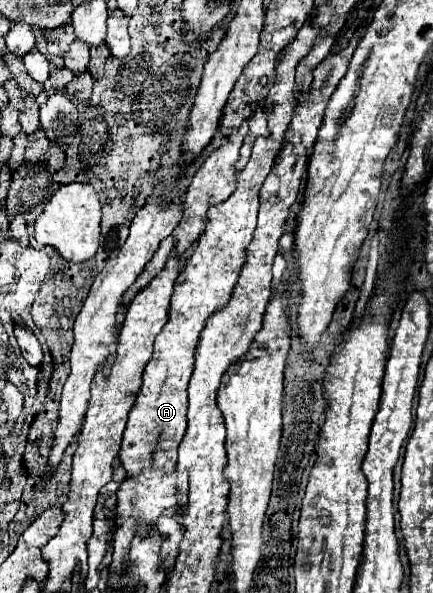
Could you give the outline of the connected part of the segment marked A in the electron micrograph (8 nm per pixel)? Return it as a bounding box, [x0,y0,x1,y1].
[113,17,315,571]

